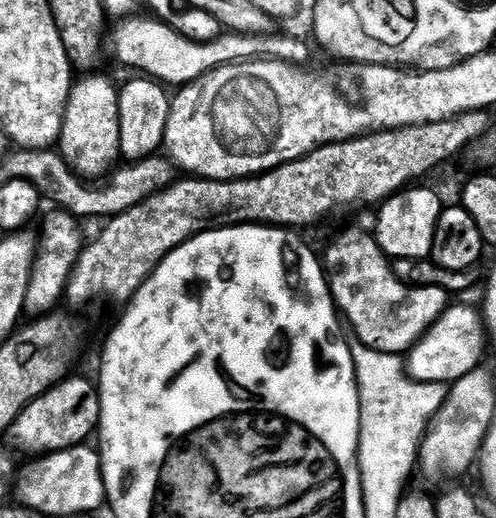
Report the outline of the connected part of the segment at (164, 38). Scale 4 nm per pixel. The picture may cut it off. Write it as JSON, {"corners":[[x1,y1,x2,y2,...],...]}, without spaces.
{"corners":[[152,16,136,17,125,17,121,21,124,23,117,28,116,35,113,38,111,35,110,42,116,45,117,56,126,65,141,70,149,79,155,79,169,87,172,85,173,88,183,88,220,68,220,58,224,58,224,54,248,54,252,58,252,50,248,50,248,46,256,46,256,42,226,42,222,38,201,44,184,37,165,21]]}

